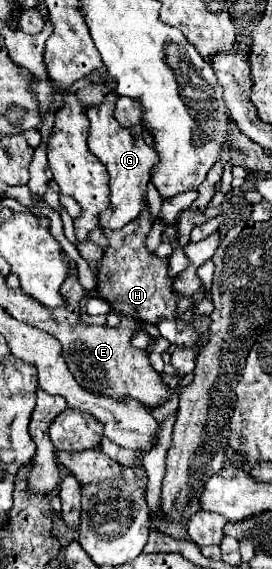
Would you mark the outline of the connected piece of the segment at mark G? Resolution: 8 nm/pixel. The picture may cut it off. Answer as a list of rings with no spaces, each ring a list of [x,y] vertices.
[[[109,92],[107,98],[99,106],[87,106],[85,108],[85,114],[91,122],[89,148],[107,166],[107,172],[111,176],[111,182],[109,182],[111,204],[109,204],[109,210],[101,212],[101,216],[99,216],[101,226],[111,228],[111,230],[123,228],[127,222],[135,220],[137,214],[143,210],[145,190],[147,190],[147,182],[151,176],[151,168],[159,162],[159,158],[155,156],[155,150],[145,144],[143,136],[139,136],[139,140],[135,140],[133,128],[139,128],[139,126],[121,128],[121,124],[115,120],[115,116],[113,116],[115,100],[119,100],[119,94]]]

